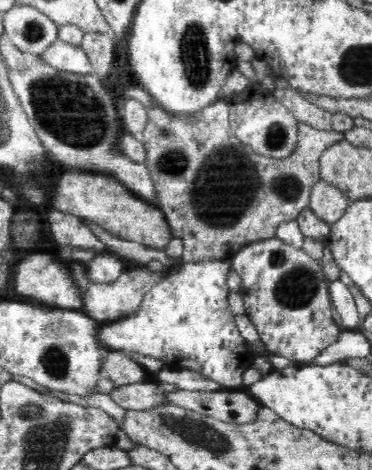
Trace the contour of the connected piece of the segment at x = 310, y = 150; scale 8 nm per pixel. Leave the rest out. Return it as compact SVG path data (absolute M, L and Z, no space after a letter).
M291 85L276 87L271 94L303 123L303 153L294 151L281 159L255 153L253 148L236 139L232 132L228 122L228 102L225 99L220 99L219 105L203 109L198 117L176 117L163 111L163 108L147 108L147 125L137 138L145 144L145 165L155 185L157 206L165 214L174 237L184 243L181 257L183 263L205 261L207 258L230 260L247 245L275 237L279 224L295 220L301 210L308 207L310 190L320 180L319 157L323 151L345 140L343 131L356 126L353 117L319 107Z

